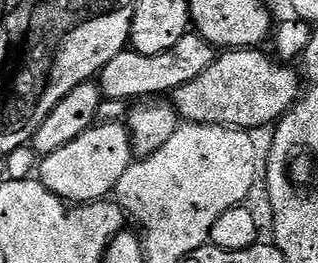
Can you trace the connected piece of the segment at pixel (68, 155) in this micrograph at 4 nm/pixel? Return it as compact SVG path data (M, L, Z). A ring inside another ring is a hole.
M97 123L83 131L79 139L71 139L67 147L59 147L59 151L51 151L51 155L40 158L39 179L66 203L100 201L116 190L119 179L123 179L123 171L127 171L133 160L129 129L121 123Z

